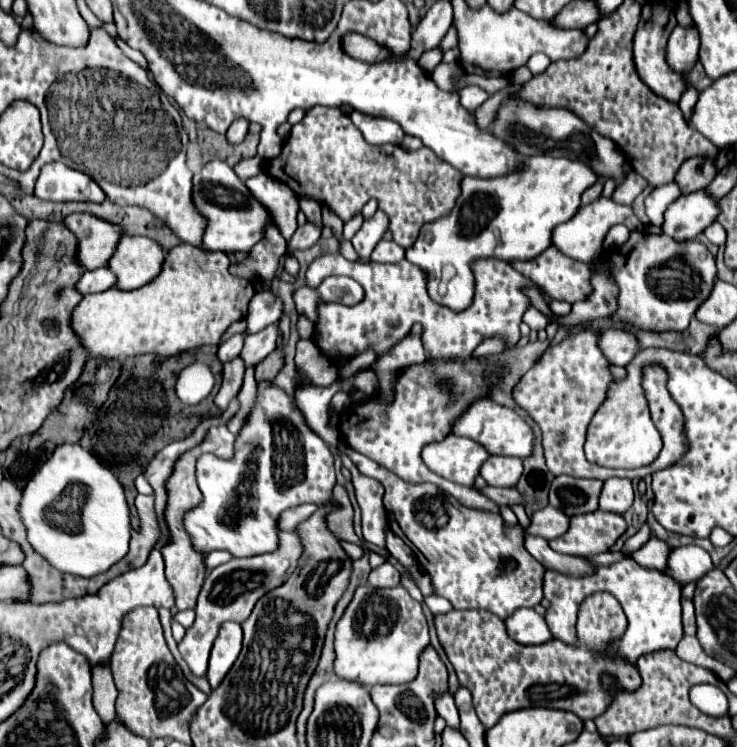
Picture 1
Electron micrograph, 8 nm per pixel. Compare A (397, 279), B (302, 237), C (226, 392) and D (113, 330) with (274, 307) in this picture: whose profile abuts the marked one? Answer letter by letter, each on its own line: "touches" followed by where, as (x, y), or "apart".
A: apart
B: apart
C: apart
D: touches (248, 304)

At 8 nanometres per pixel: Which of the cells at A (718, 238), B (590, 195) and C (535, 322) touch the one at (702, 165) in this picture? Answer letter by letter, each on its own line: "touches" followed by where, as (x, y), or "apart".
A: apart
B: apart
C: apart

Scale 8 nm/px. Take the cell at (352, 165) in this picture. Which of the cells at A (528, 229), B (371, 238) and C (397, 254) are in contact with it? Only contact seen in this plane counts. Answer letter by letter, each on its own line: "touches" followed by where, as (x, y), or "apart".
A: touches (439, 218)
B: touches (387, 215)
C: touches (399, 244)

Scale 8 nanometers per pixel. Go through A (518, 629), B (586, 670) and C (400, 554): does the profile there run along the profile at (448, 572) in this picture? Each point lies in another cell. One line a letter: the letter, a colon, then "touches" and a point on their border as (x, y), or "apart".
A: touches (519, 609)
B: touches (482, 609)
C: touches (404, 541)

